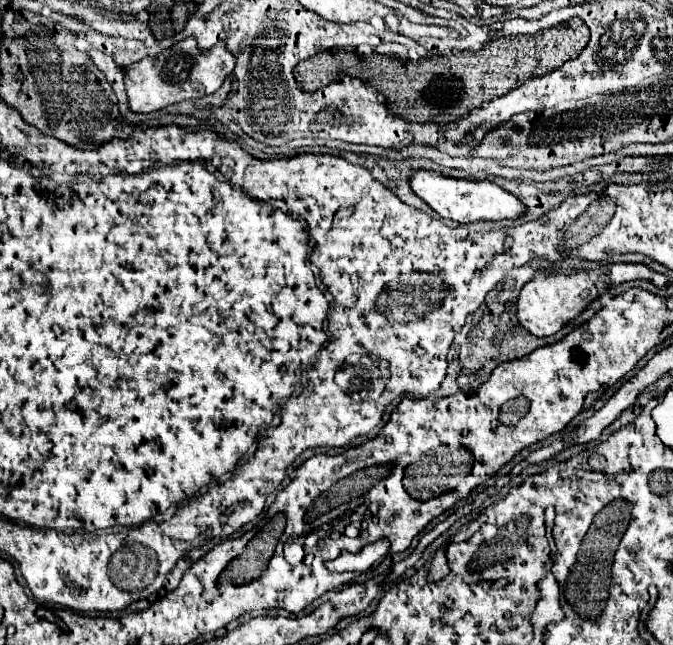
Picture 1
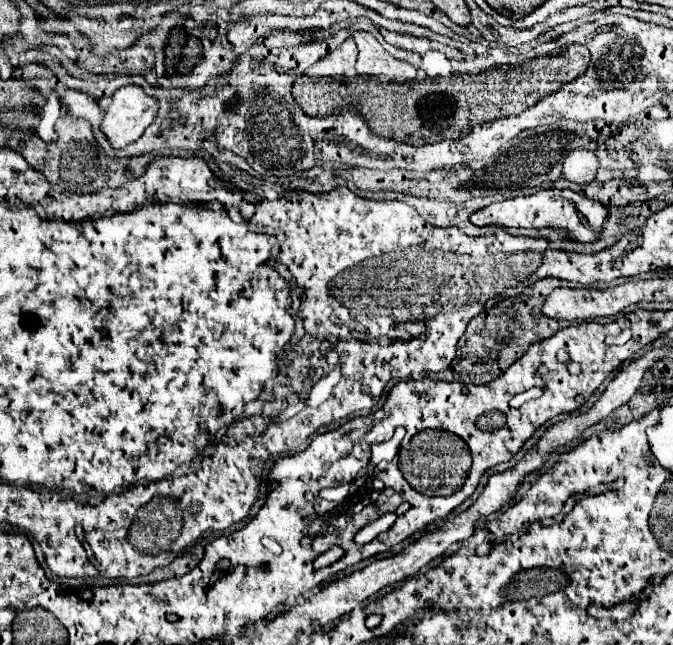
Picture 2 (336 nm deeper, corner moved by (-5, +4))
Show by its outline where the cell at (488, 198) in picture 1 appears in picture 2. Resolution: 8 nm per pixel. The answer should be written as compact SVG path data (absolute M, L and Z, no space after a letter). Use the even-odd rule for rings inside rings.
M540 190L532 196L520 196L490 204L470 216L474 226L514 226L514 228L544 228L544 226L558 226L572 232L572 238L580 242L594 242L600 234L602 222L606 218L606 208L599 200L584 198L570 190Z

